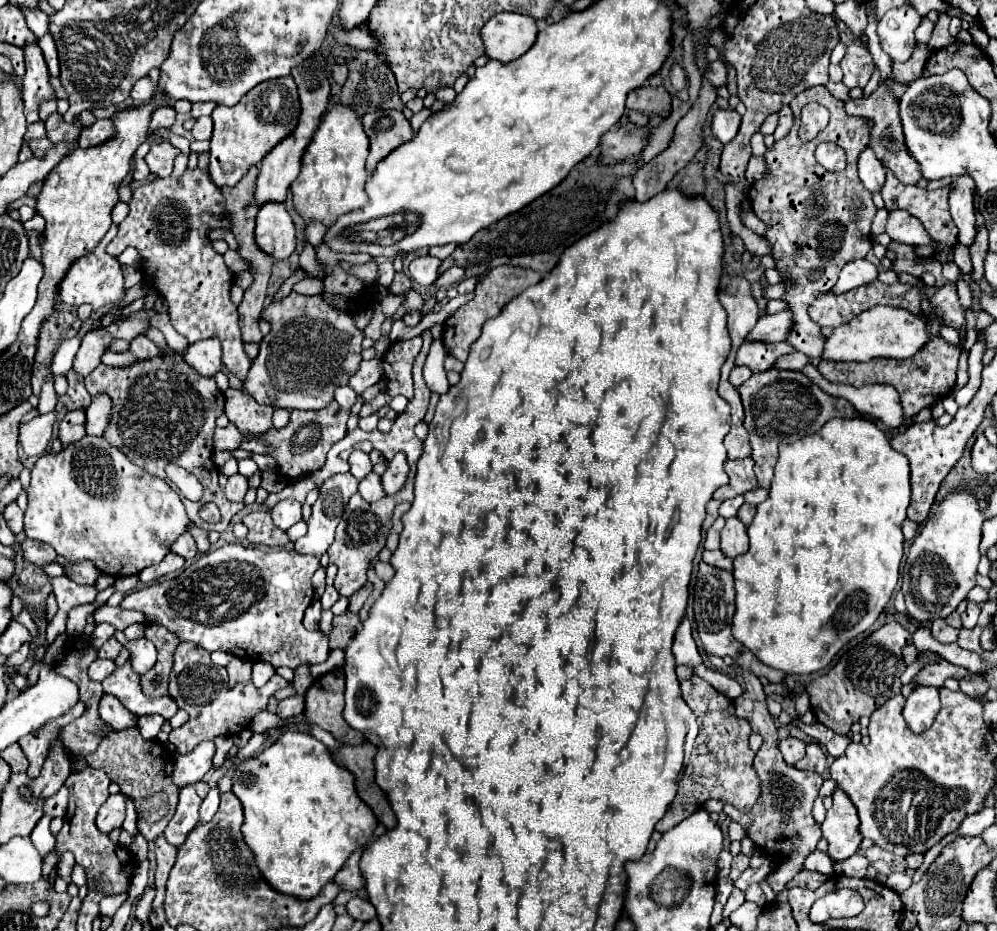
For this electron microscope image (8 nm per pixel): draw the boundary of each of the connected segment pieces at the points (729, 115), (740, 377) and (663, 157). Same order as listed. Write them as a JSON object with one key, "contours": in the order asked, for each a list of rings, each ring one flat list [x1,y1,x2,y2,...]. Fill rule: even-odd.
{"contours":[[[717,110,713,116,713,134,723,142,731,142,735,138,735,132,739,132,741,116,735,110]],[[735,366,733,370,731,370,731,376,729,376,729,382,733,384,733,386,741,386,743,382,747,382,749,380,749,376,751,376,753,372,749,370,749,368,743,368,743,366]],[[703,80,703,90,701,90,697,102,693,104,693,108,679,120,679,124,677,124,677,128,675,128,675,134,673,134,673,138,671,138,671,142,669,142,669,148,663,150,661,154,657,154,649,164,645,164,645,166,637,172,637,176,635,176,635,180,633,180,635,192,637,192,637,194,635,194,637,200,645,202,645,200,649,200,651,196,663,192,663,190,667,188,669,180,675,176,675,172,679,172,689,160,693,160,693,156,697,154,697,150,699,150,701,144,703,144,703,124,705,124,705,120,707,120,707,112,709,112,709,108,713,106,715,98,717,98,715,86,711,86,707,80]]]}

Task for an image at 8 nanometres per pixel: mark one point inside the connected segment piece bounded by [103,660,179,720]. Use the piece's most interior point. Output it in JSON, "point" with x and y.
{"point":[125,683]}

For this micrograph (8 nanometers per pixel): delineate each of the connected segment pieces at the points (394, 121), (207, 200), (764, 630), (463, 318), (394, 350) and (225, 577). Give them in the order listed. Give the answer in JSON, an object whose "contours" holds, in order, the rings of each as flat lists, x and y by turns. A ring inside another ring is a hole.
{"contours":[[[399,110,367,112,367,116,363,116,363,126,371,142,367,158,369,174,375,170,375,164,383,160,391,150,413,138,413,128]],[[199,168,193,172,185,170,181,178,145,182,133,192,129,216,119,224,119,232,107,246,107,252,119,256,127,246,135,246,143,256,141,268,147,284,155,282,159,294,169,302,173,328,189,342,219,338,223,344,223,364,243,382,251,370,251,358,241,338,237,306,229,298,233,274,207,238,211,228,229,228,229,222,221,220,223,210,225,202,219,188]],[[861,416,851,418,851,420,833,418,817,434,809,434,803,440,797,440,795,444,781,446,779,462,775,466,775,478,773,478,773,484,769,490,769,498,757,506,757,514,747,530,751,546,745,554,735,558,735,570,733,570,735,590,737,590,737,598,735,598,737,610,733,616,735,640,739,640,743,646,747,646,763,664,767,664,771,668,783,670,787,674,809,674,809,672,823,670,831,662,831,658,841,650,843,644,847,644,857,634,865,632,877,620,877,616,885,610,887,602,891,600,897,578,899,578,899,562,903,558,903,544,905,544,901,526,907,518,905,512,911,502,909,480,911,480,909,460,901,452,891,448,885,434,869,418,861,418]],[[497,266,497,268,493,268,483,280,479,280,479,284,477,284,477,288,475,288,475,292,473,292,473,294,475,294,473,300,469,300,467,304,459,306,459,308,455,310,455,314,445,320,445,324,443,324,443,344,445,344,447,352,449,352,451,356,455,356,457,360,465,362,467,356,469,356,471,344,473,344,473,342,479,338,479,334,481,334,483,322,489,320,489,318,493,318,493,316,497,316,499,310,501,310,511,298,515,298,517,294,521,294,525,288,537,284,541,278,543,278,543,276,541,276,539,272,527,270,527,268,517,268,517,266]],[[415,336,411,340,393,342,387,354,383,356,383,372,387,376,387,396,393,398,397,394,403,394,407,398,413,398,413,380,411,380,411,366,415,356,421,350,421,336]],[[225,544,213,552,203,554,177,578,127,594,121,602,121,608,139,610,149,624,165,626,169,632,177,634,181,642,195,642,209,652,225,650,251,662,265,660,271,662,275,668,289,666,295,670,297,666,307,662,321,664,329,656,327,638,321,632,311,632,303,626,303,612,313,602,311,578,317,568,317,556,303,556,287,550,263,552,259,548,249,548,241,544]]]}

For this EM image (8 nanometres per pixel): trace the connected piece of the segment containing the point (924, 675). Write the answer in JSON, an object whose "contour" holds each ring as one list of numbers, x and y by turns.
{"contour":[[939,656,937,662,927,662,921,668,917,672,917,676,913,678,913,682,917,686,935,686,935,688,941,688,947,678,965,678,969,674,971,674,969,670,965,670,961,666,953,666,945,658]]}

